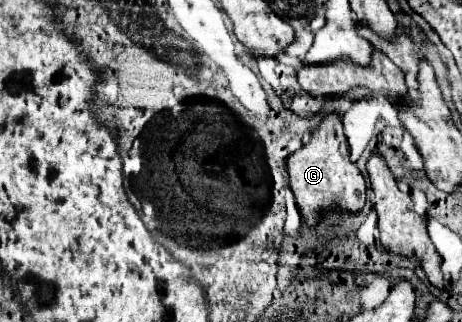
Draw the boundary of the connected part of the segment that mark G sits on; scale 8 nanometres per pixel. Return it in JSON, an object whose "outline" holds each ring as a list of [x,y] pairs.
{"outline":[[[329,113],[321,119],[311,133],[311,139],[287,159],[287,167],[297,207],[309,225],[315,225],[319,211],[325,207],[335,205],[339,209],[359,211],[365,205],[365,179],[359,167],[351,161],[343,123],[337,113]]]}

